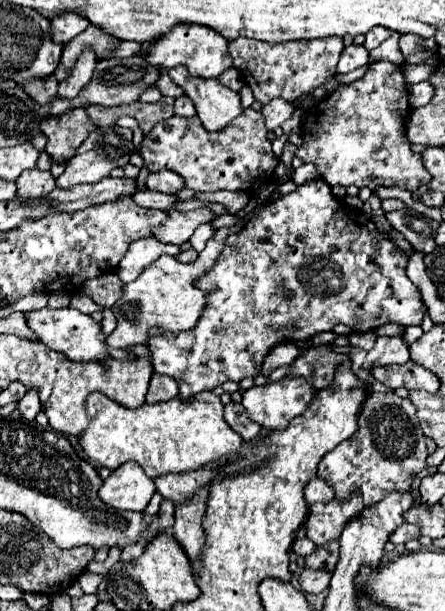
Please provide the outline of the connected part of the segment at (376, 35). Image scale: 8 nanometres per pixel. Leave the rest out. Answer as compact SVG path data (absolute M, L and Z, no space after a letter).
M373 27L371 31L367 31L365 33L365 49L375 49L375 47L379 47L385 39L389 39L389 35L391 35L391 31L387 29L387 27Z

